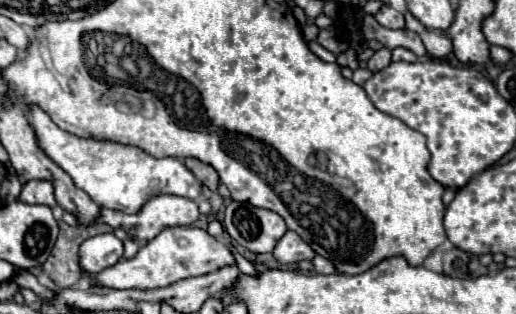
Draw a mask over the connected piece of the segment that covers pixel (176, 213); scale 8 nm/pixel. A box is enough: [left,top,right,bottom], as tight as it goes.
[102,196,198,242]

